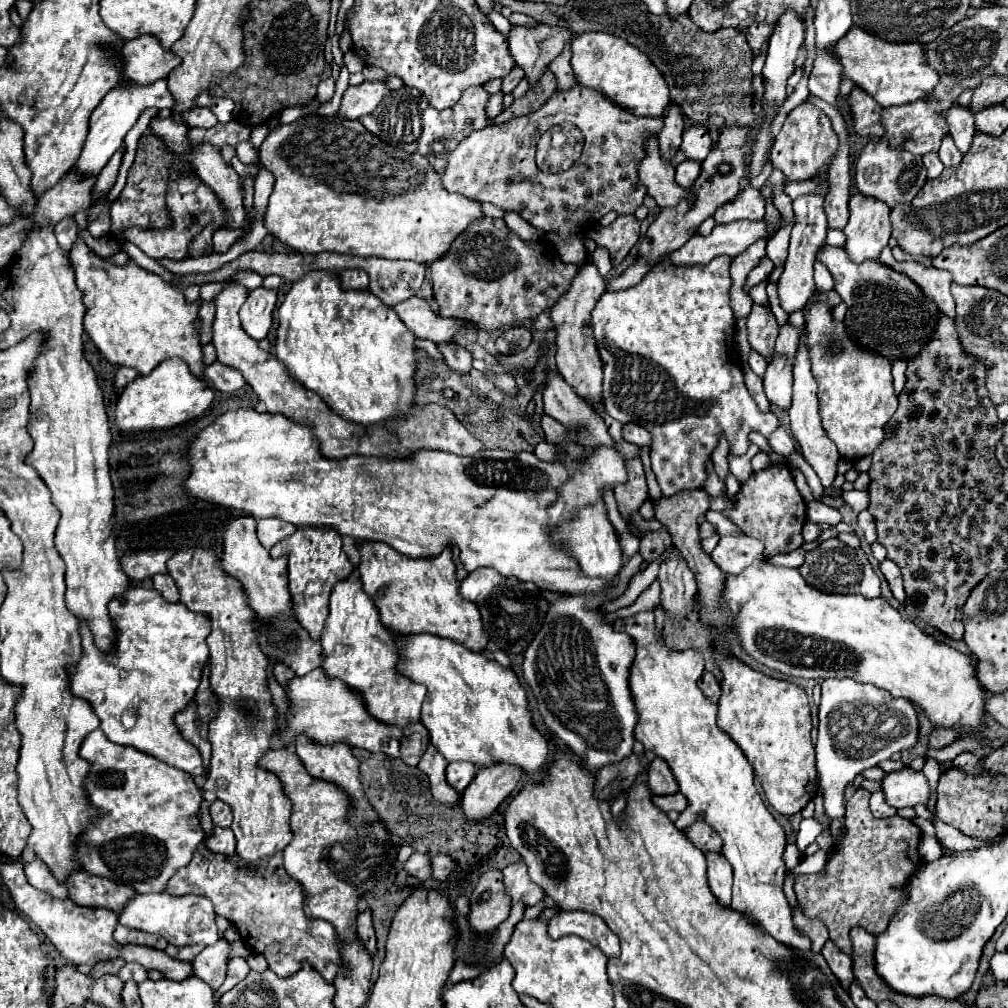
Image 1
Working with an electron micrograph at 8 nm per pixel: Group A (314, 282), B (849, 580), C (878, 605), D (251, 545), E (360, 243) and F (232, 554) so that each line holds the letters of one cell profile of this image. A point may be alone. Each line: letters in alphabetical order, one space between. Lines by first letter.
A
B
C
D F
E

